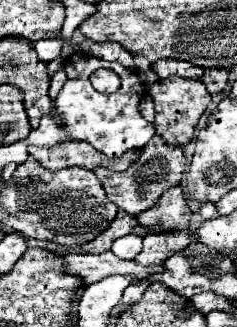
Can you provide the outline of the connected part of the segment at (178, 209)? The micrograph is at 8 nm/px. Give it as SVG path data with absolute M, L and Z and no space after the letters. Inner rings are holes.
M173 186L163 192L157 208L151 208L137 216L137 222L147 228L161 230L187 230L191 224L191 208L183 196L181 186Z

